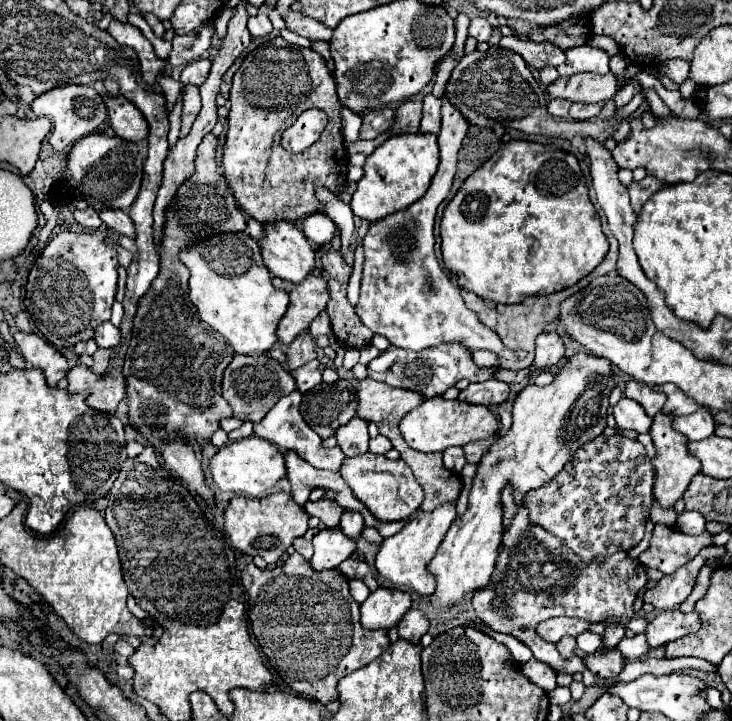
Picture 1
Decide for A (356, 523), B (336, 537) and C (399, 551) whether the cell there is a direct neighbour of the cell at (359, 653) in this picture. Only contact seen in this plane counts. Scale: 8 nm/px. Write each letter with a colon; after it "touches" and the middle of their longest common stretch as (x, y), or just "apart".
A: apart
B: touches (322, 570)
C: apart

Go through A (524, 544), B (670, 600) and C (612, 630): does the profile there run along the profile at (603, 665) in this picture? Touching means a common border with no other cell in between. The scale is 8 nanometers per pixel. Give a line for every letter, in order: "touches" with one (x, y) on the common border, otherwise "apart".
A: touches (590, 669)
B: apart
C: touches (607, 650)

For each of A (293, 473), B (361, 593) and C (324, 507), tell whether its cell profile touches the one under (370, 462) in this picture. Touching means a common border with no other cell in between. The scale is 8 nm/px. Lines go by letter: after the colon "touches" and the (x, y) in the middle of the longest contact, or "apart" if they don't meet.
A: touches (364, 504)
B: apart
C: apart

